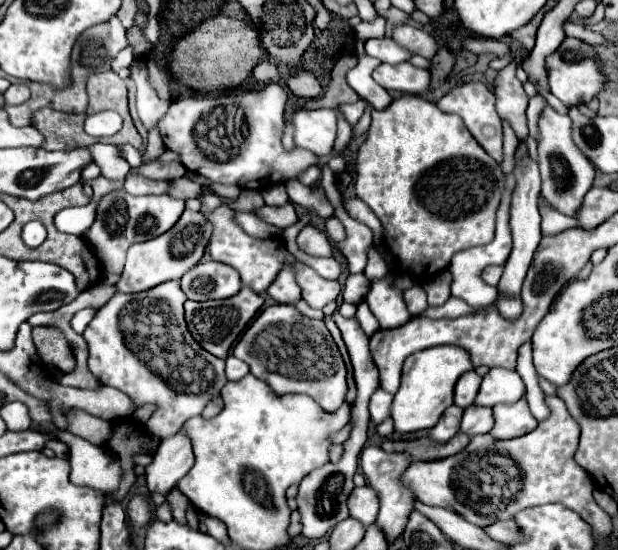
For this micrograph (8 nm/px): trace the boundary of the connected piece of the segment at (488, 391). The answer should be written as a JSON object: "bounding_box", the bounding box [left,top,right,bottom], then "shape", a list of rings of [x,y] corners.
{"bounding_box":[474,367,526,407],"shape":[[[494,367],[484,377],[474,405],[494,407],[498,403],[512,403],[518,401],[524,393],[526,393],[526,385],[516,371]]]}

